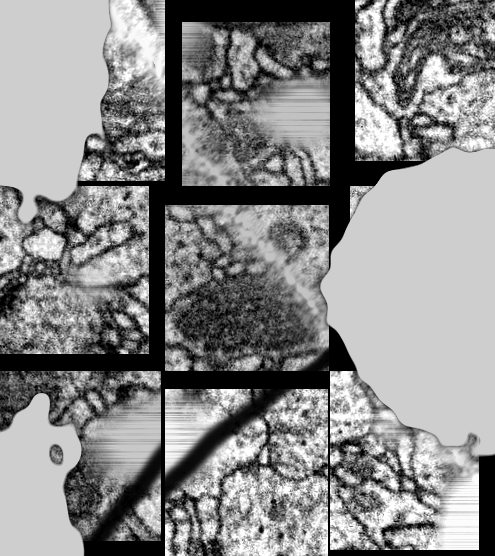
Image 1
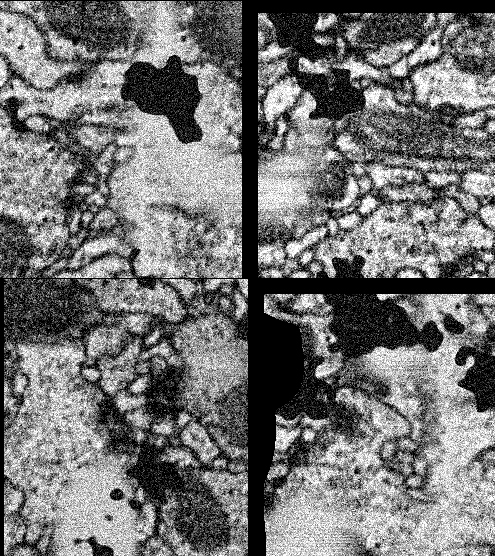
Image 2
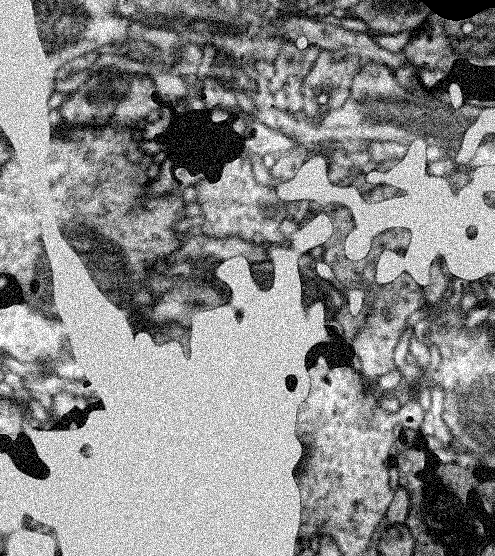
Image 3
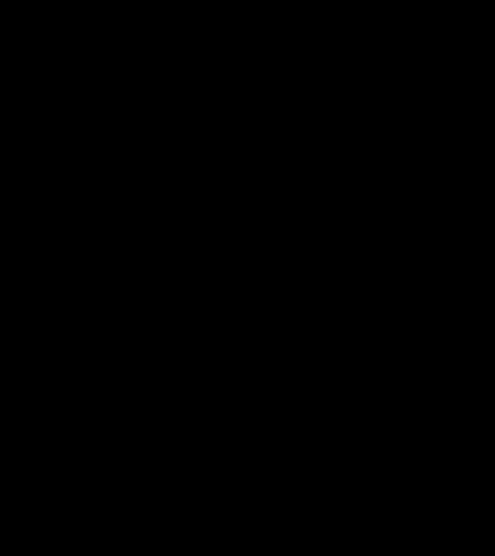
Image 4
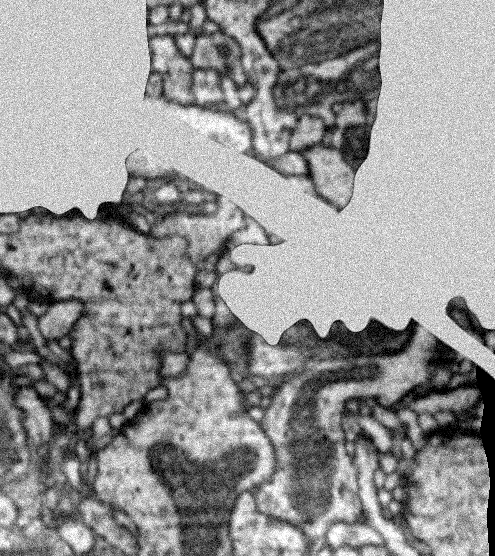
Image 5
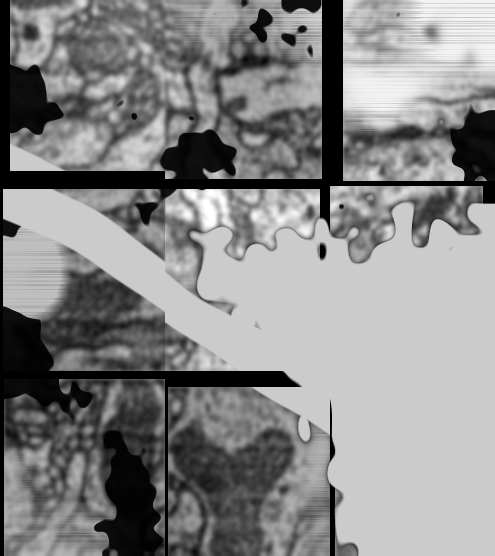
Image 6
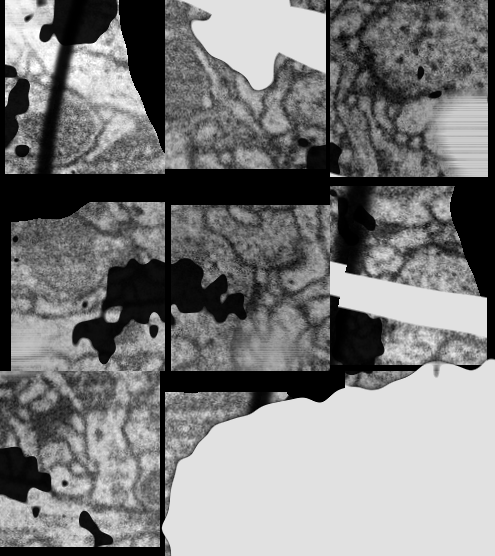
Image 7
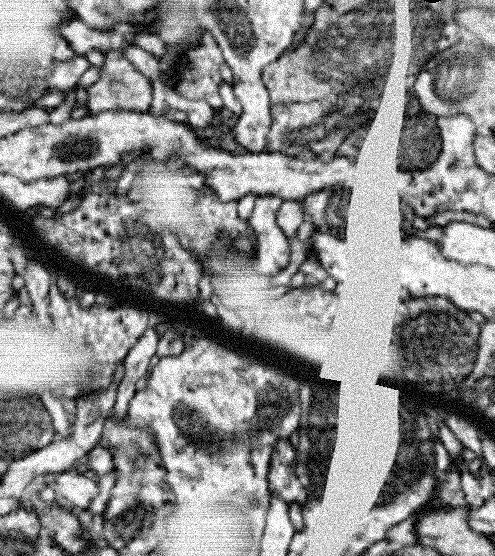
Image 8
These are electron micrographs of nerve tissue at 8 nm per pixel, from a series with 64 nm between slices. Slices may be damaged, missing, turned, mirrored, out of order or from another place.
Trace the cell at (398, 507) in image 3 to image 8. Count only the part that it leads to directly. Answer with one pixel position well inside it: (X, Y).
(78, 491)

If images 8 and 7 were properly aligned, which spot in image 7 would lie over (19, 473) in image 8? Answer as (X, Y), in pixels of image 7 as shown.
(189, 139)

